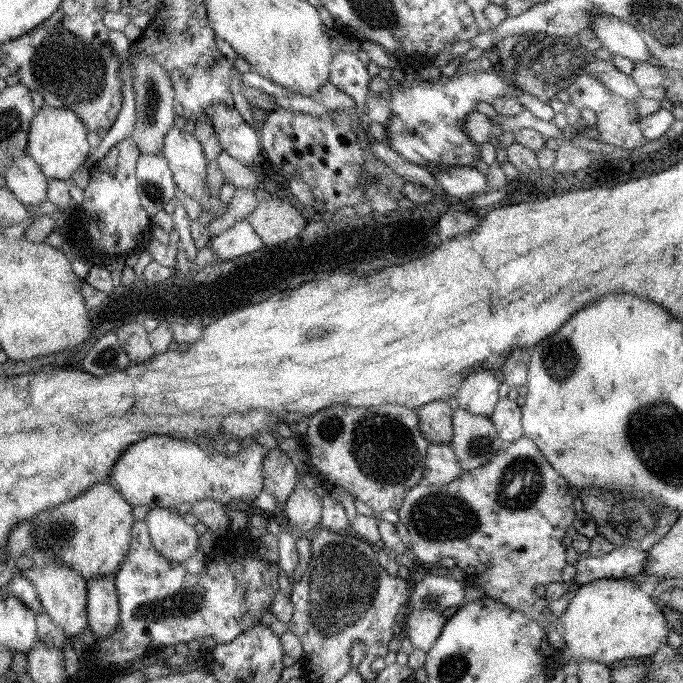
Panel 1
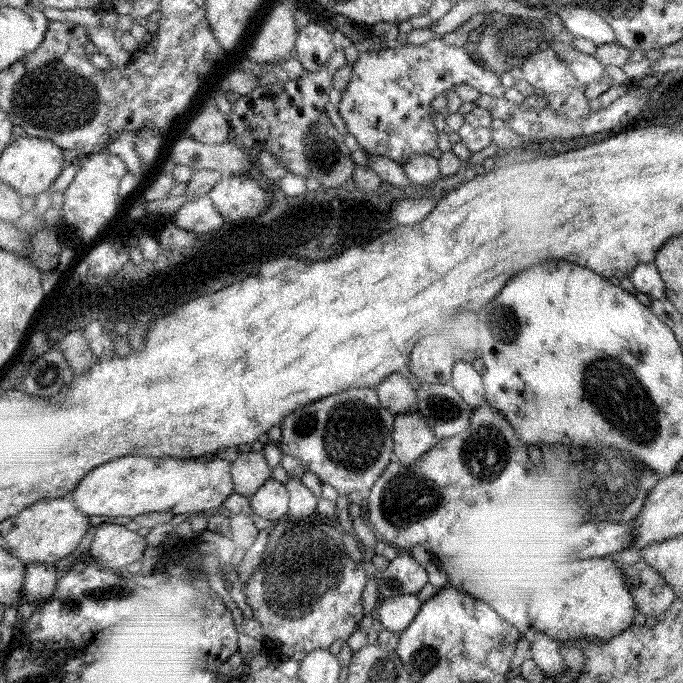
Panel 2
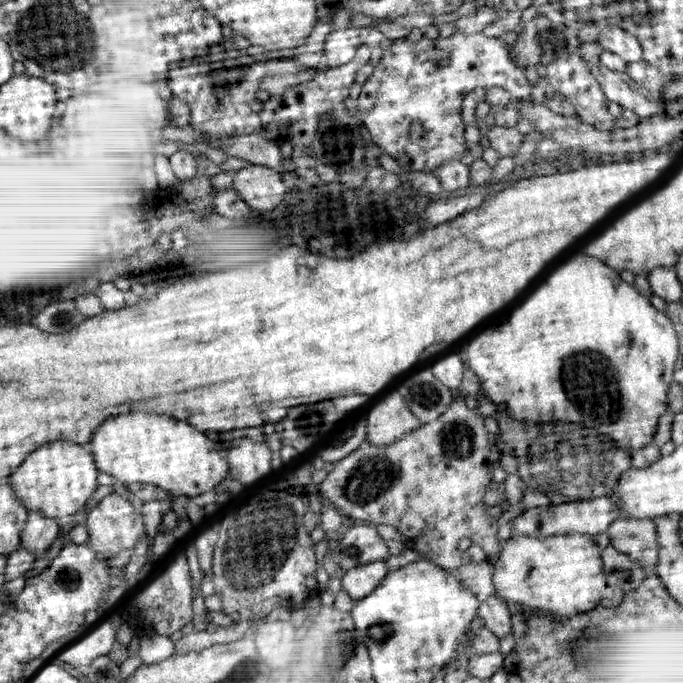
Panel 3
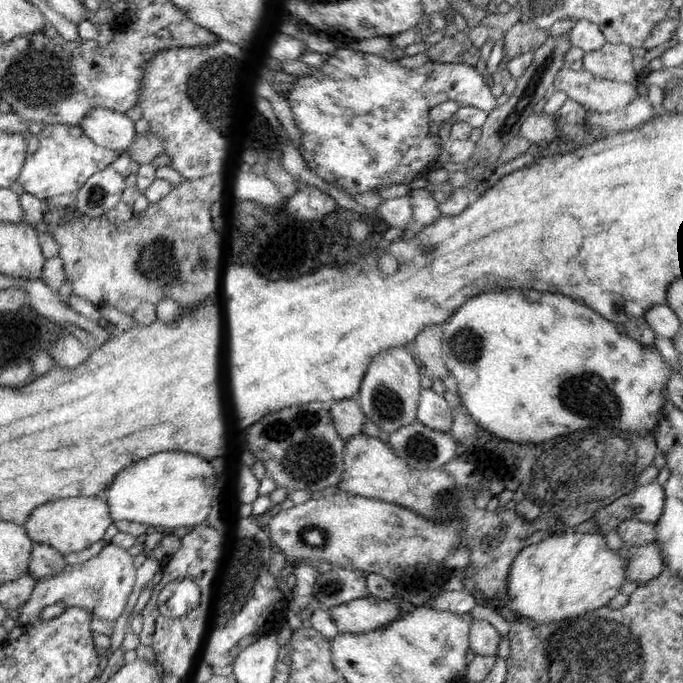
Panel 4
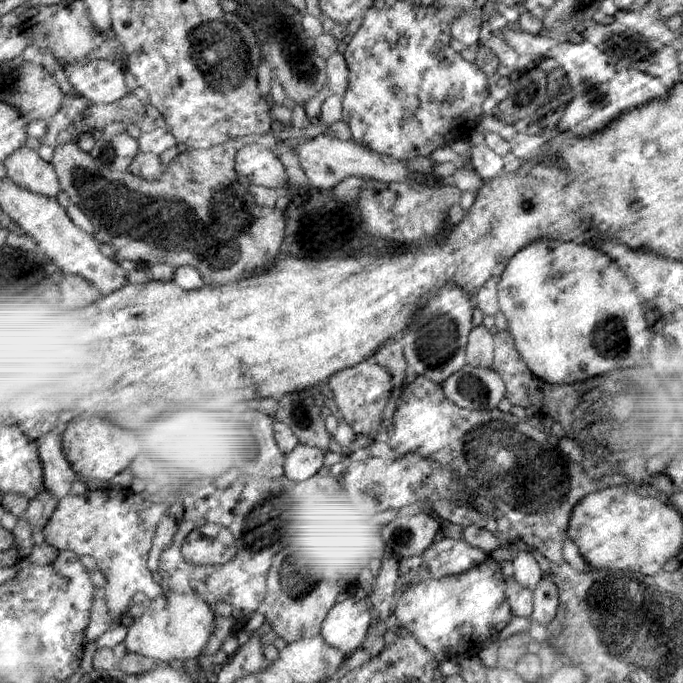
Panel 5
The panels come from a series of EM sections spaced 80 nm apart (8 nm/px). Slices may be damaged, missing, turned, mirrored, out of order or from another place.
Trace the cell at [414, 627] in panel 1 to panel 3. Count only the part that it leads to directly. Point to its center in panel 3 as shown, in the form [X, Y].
[358, 583]

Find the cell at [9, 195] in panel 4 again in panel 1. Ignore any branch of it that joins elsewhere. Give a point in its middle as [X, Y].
[25, 179]

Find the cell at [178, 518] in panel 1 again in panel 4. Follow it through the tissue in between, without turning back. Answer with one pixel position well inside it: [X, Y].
[106, 583]

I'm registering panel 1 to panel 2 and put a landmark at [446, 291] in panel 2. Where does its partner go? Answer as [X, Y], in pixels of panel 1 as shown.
[501, 318]

